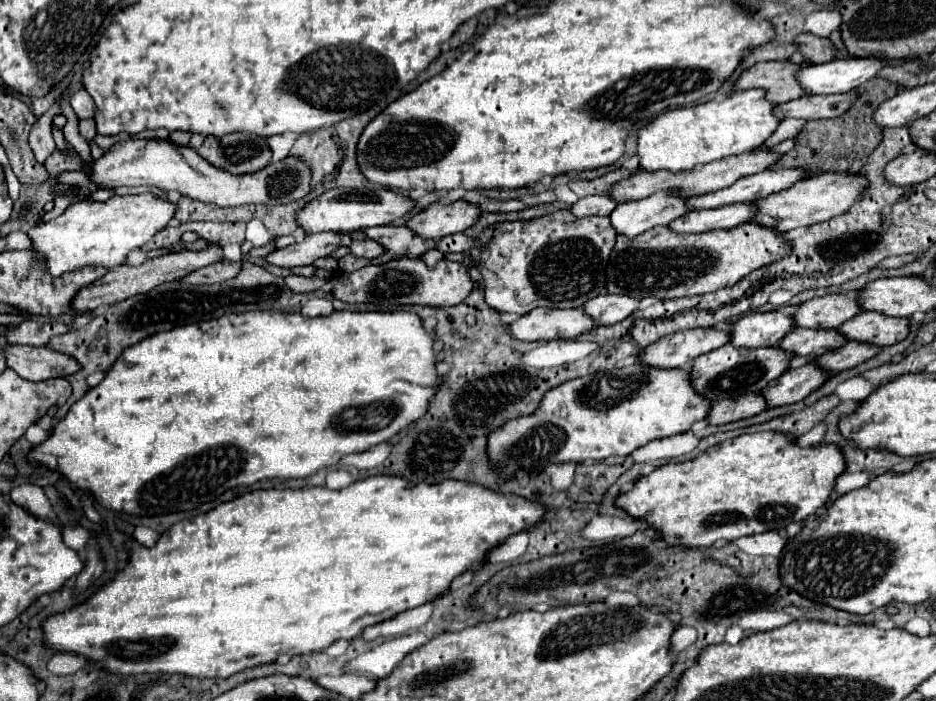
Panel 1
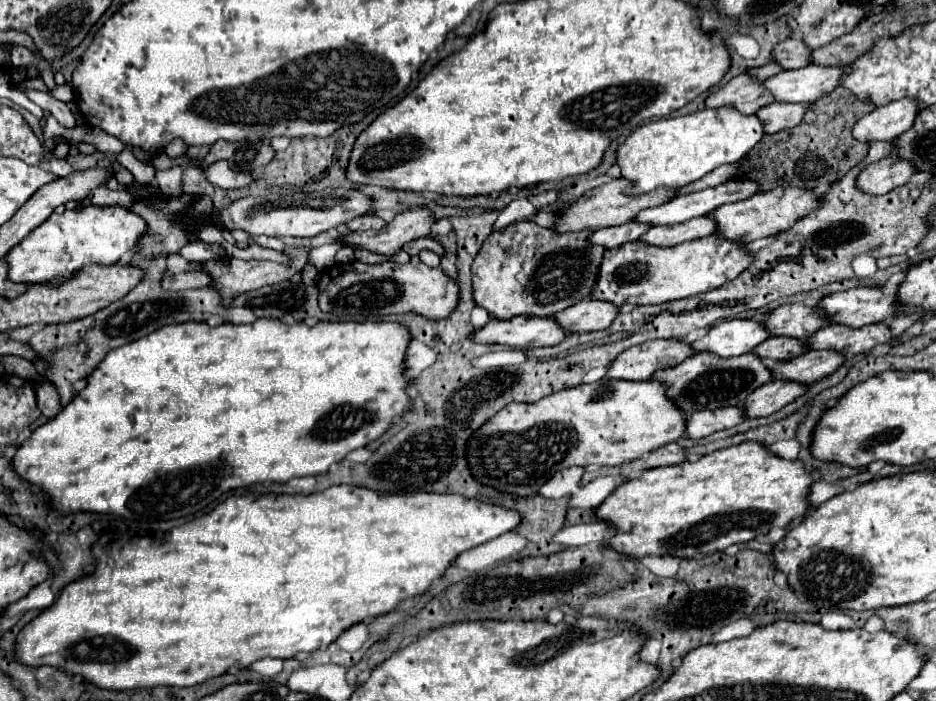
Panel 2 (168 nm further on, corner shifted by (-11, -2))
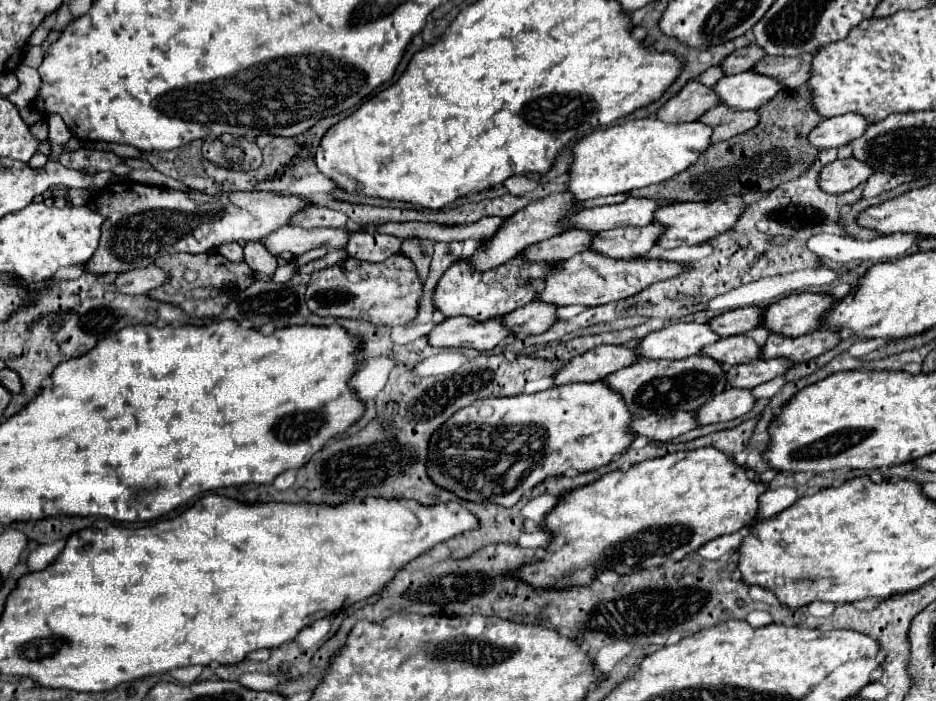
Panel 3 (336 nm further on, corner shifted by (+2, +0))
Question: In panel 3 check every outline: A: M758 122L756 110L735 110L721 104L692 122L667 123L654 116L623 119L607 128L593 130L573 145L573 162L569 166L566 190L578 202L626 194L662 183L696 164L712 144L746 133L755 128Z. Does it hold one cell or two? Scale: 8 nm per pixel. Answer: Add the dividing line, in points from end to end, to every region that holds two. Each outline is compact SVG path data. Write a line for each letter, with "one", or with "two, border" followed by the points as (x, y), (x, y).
A: two, border (699, 121), (708, 124), (712, 128), (713, 133), (710, 140), (712, 143)

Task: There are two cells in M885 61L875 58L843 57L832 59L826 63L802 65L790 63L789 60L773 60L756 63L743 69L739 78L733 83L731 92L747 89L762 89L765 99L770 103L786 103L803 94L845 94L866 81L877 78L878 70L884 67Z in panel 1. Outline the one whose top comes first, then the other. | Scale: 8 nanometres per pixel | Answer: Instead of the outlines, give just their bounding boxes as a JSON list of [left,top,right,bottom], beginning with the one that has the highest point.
[[796,58,885,94],[731,60,805,103]]

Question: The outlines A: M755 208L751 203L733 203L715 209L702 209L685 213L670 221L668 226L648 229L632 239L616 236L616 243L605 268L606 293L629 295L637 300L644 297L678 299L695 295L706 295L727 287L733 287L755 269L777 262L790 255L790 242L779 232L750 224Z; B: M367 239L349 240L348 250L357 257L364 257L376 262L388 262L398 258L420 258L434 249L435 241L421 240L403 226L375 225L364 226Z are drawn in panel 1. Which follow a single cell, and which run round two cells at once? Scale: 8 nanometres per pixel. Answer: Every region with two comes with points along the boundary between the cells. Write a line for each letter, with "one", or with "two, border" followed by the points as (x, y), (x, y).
A: two, border (749, 223), (743, 222), (731, 228), (690, 233), (675, 233), (667, 227)
B: two, border (367, 238), (376, 240), (385, 249), (385, 252), (374, 260)

